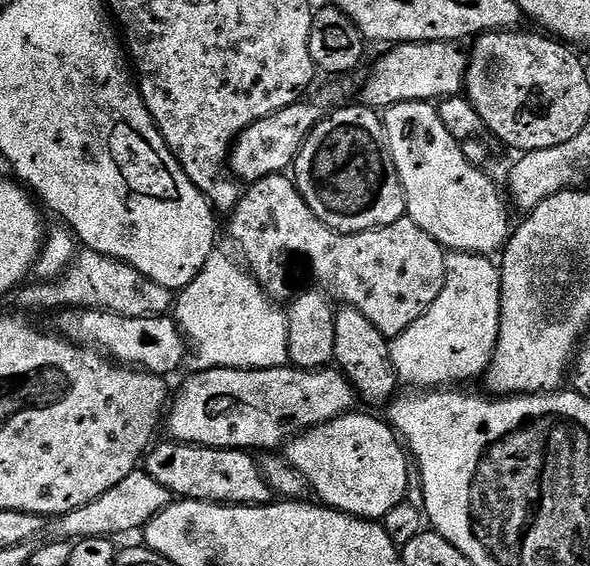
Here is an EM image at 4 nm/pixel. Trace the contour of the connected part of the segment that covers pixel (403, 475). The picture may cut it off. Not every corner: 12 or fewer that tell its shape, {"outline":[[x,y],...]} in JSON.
{"outline":[[340,415],[283,455],[324,506],[381,521],[411,459],[384,418]]}

